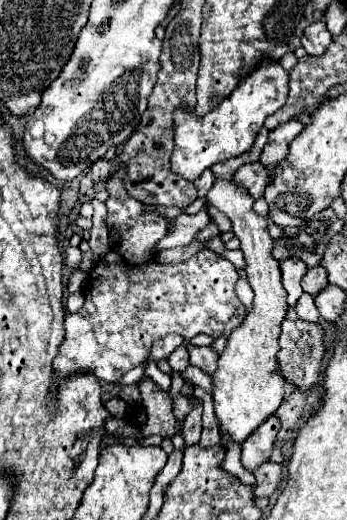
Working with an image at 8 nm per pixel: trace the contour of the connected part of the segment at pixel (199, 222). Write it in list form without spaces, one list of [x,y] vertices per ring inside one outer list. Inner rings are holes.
[[[199,212],[195,216],[189,216],[189,214],[181,214],[175,218],[173,222],[173,230],[159,242],[159,250],[165,250],[165,248],[175,248],[175,246],[187,246],[191,244],[193,236],[197,230],[201,230],[205,226],[205,214]]]

